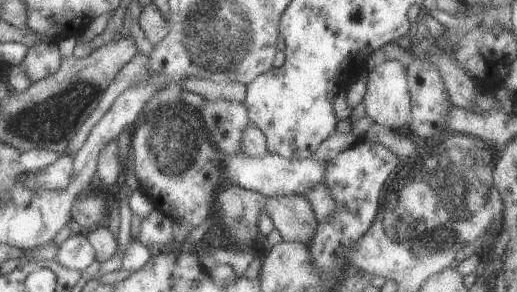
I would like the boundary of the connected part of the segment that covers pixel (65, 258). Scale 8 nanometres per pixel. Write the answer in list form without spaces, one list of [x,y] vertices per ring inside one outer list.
[[[84,233],[70,235],[55,251],[55,261],[59,265],[79,271],[81,275],[89,272],[93,260],[93,247]]]

